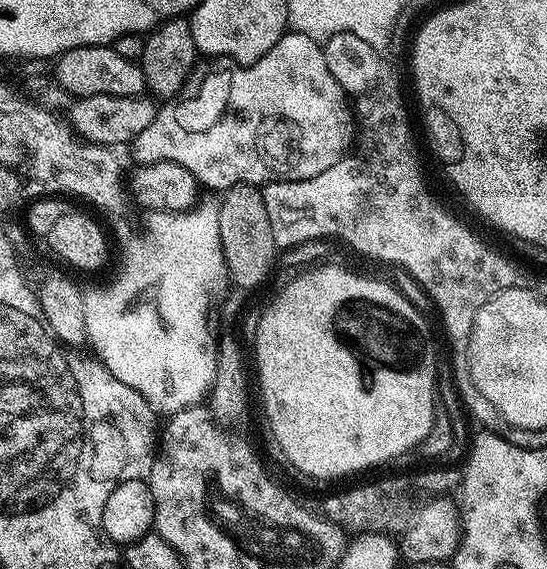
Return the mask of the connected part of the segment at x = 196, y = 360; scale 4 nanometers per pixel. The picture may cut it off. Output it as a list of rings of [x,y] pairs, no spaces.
[[[205,200],[194,209],[183,211],[180,214],[152,213],[150,215],[152,222],[151,234],[145,235],[141,240],[137,238],[131,242],[127,252],[127,270],[125,270],[125,276],[121,278],[121,290],[117,288],[113,295],[108,298],[109,306],[111,306],[111,318],[105,322],[105,331],[101,334],[102,338],[95,331],[92,331],[89,336],[90,345],[93,344],[94,350],[92,349],[92,351],[96,354],[96,357],[101,360],[117,380],[142,395],[143,400],[149,404],[151,410],[156,414],[170,416],[179,410],[184,410],[187,406],[194,406],[195,403],[203,402],[214,384],[215,373],[217,372],[215,341],[208,341],[207,339],[207,332],[203,327],[203,312],[204,303],[207,302],[205,294],[209,291],[210,286],[214,284],[214,281],[219,279],[220,267],[224,264],[221,233],[218,228],[218,212],[219,207],[214,201],[211,203]]]

